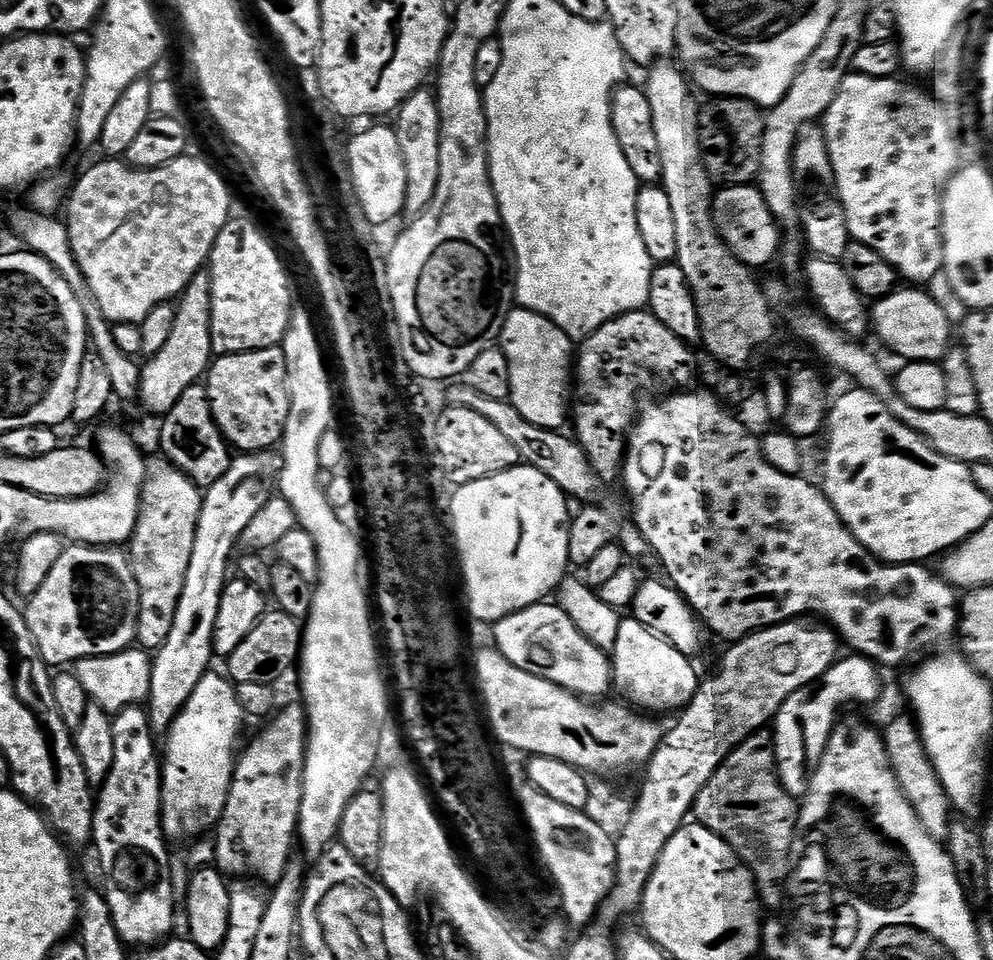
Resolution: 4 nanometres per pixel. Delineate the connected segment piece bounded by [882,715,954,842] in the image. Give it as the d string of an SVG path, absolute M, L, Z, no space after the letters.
M911 715L896 716L885 728L882 728L882 735L888 761L896 775L898 786L902 790L906 802L910 802L910 806L914 806L914 814L918 814L918 822L922 822L922 827L926 829L926 834L930 834L930 838L941 842L947 841L948 825L954 819L954 809L926 754L926 746L922 742L915 719Z

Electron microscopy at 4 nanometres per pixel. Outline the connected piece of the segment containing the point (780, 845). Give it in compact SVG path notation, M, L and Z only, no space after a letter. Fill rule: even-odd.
M761 730L747 736L736 749L724 759L722 766L712 773L710 782L702 786L694 805L695 823L718 834L734 850L734 854L750 870L756 882L758 899L765 909L776 908L786 900L786 881L793 863L792 842L798 831L798 800L780 785L776 774L776 741L773 733Z

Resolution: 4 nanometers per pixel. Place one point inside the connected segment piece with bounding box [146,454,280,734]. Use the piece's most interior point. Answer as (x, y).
(229, 505)

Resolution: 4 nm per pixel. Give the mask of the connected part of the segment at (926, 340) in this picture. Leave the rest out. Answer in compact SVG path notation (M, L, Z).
M904 286L891 292L889 296L883 296L875 301L870 308L870 328L876 336L896 356L901 356L901 361L930 360L933 362L943 361L954 340L954 324L948 321L948 312L932 296L927 296L924 290L916 286Z

